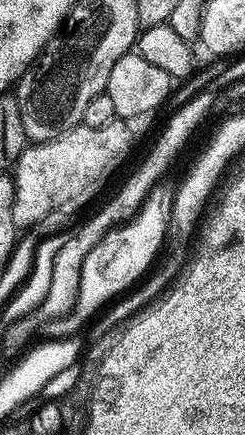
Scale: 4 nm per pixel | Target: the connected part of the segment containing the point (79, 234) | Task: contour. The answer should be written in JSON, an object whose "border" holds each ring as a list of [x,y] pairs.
{"border":[[[204,89],[199,94],[194,95],[184,106],[172,114],[173,118],[164,126],[164,131],[156,138],[156,143],[148,150],[148,155],[136,166],[136,171],[81,224],[73,229],[73,235],[66,244],[55,253],[53,272],[51,273],[50,288],[47,289],[46,298],[42,300],[36,308],[28,313],[24,318],[17,320],[17,323],[28,324],[28,334],[38,332],[42,324],[46,324],[54,318],[60,318],[63,314],[71,313],[76,297],[78,296],[78,284],[82,276],[82,264],[86,256],[90,254],[90,248],[106,236],[106,232],[113,230],[115,226],[120,226],[123,222],[128,222],[142,208],[146,196],[156,183],[165,177],[164,174],[172,166],[172,161],[176,158],[176,153],[188,142],[188,137],[200,126],[200,121],[212,110],[212,105],[216,102],[215,89]]]}

